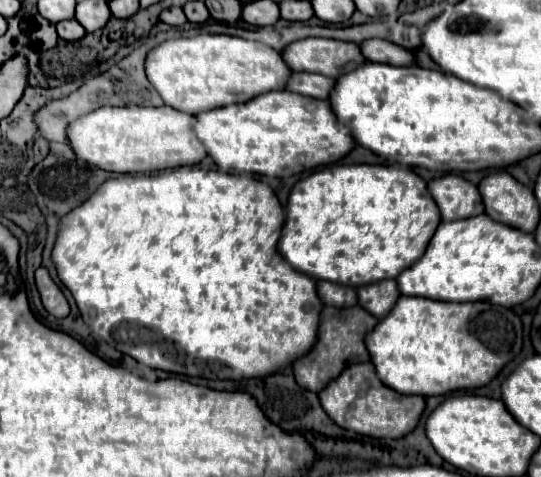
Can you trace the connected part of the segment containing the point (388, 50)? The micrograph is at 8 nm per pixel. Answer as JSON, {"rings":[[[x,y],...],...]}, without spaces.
{"rings":[[[365,40],[359,44],[361,54],[365,60],[371,62],[389,62],[393,66],[409,66],[413,64],[413,54],[397,44],[391,44],[387,40]]]}

